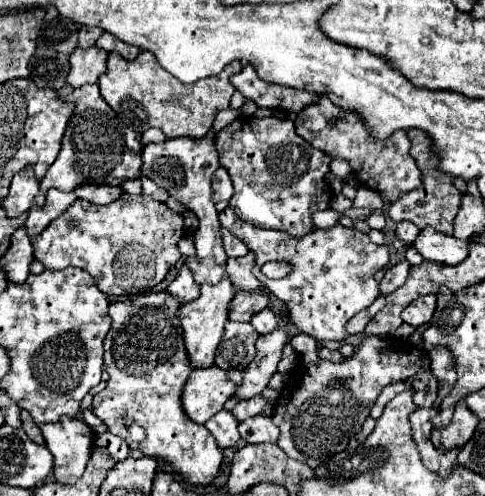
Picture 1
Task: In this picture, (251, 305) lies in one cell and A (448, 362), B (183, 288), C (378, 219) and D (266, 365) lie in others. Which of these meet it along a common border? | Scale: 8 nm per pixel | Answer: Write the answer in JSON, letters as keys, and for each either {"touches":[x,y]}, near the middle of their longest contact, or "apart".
{"A":"apart","B":"apart","C":"apart","D":"apart"}

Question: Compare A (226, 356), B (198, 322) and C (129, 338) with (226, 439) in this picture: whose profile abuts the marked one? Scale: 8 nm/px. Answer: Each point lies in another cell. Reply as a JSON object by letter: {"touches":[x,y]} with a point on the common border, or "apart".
{"A":"apart","B":"apart","C":{"touches":[213,436]}}

